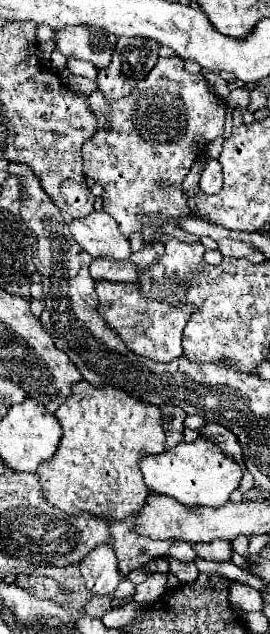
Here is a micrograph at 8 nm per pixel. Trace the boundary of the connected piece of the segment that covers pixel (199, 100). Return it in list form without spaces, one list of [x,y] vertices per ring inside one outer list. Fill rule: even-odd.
[[[161,57],[149,75],[131,89],[131,95],[107,101],[97,89],[89,95],[89,103],[99,123],[97,133],[83,143],[83,173],[85,177],[105,185],[103,211],[117,221],[121,233],[129,237],[139,231],[143,233],[143,239],[149,241],[149,237],[155,237],[167,221],[189,215],[181,195],[181,183],[204,146],[223,133],[225,103],[209,91],[201,73],[185,71],[181,57]]]

